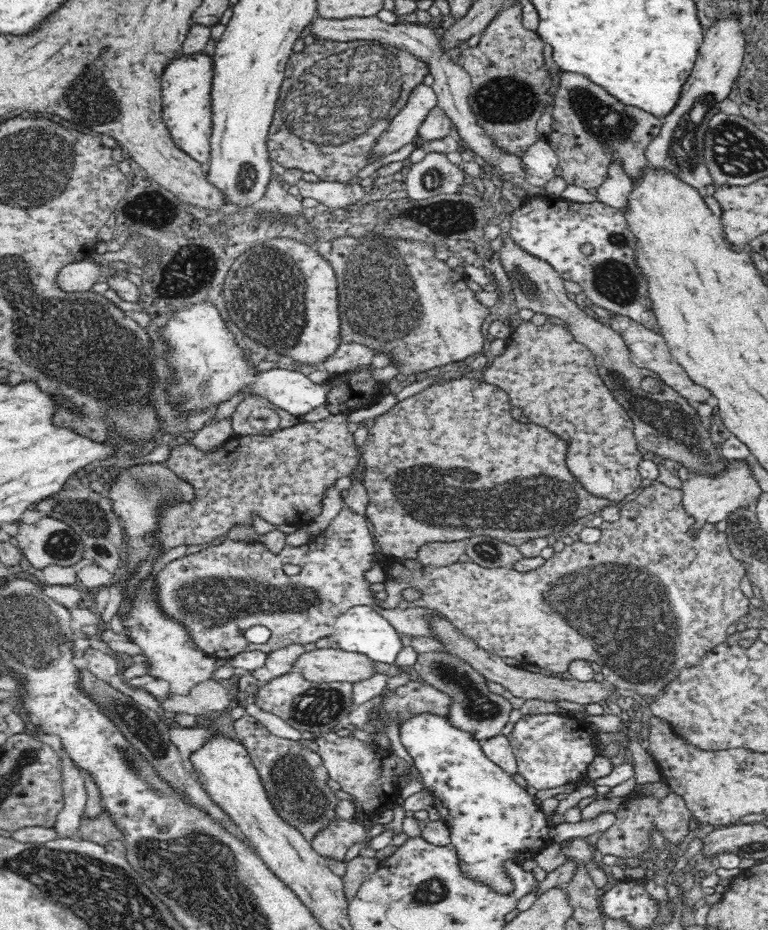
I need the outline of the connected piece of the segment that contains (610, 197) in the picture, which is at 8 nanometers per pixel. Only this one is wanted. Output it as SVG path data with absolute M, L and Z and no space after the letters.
M612 161L607 168L607 177L597 188L597 200L624 212L632 187L632 179L624 171L622 163Z

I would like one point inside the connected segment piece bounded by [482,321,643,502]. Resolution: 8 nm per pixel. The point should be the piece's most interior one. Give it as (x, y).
(555, 381)

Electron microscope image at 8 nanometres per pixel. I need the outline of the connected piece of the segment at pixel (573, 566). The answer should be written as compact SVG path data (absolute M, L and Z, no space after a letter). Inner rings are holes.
M653 482L646 486L641 493L636 494L632 501L620 504L618 520L604 521L599 529L601 537L595 543L584 543L580 540L566 545L561 552L545 560L544 564L536 570L518 572L513 567L484 568L476 563L454 563L443 567L423 565L418 559L402 559L387 557L381 564L385 570L384 593L378 596L377 606L392 610L392 608L430 608L438 611L451 622L469 640L475 642L480 648L490 651L501 657L516 658L522 666L534 664L552 672L566 672L573 660L590 660L601 666L601 672L607 681L614 687L636 691L641 696L659 696L664 687L668 686L680 669L698 666L702 656L711 651L715 646L724 642L728 636L726 630L730 624L735 624L741 619L746 619L752 609L749 598L742 593L740 581L746 573L745 564L732 556L732 551L727 543L725 532L716 529L716 525L706 523L701 526L698 534L692 537L688 530L695 524L694 517L690 517L682 505L683 491L680 488L668 488L662 482ZM414 587L421 589L422 596L416 601L406 601L402 597L405 588Z

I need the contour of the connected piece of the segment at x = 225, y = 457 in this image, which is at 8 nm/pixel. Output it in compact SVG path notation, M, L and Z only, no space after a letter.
M332 414L323 420L316 422L302 422L296 426L291 426L290 428L285 428L284 430L279 430L273 432L268 436L240 436L233 435L230 440L226 440L222 446L216 446L214 450L210 452L202 452L198 450L193 444L190 446L174 446L172 447L169 455L169 459L164 462L168 469L174 471L181 480L188 482L195 491L196 500L190 504L189 502L183 502L183 500L176 500L176 502L164 503L164 506L160 508L160 514L158 514L158 528L154 532L154 537L156 541L160 543L160 554L174 548L175 546L182 546L182 544L192 545L192 544L204 544L205 542L211 542L214 538L220 538L224 534L228 534L228 531L232 526L236 524L246 524L252 525L252 514L257 514L261 516L266 522L270 524L292 524L294 526L303 526L308 524L314 517L317 517L320 512L322 512L322 499L326 490L332 488L338 478L350 477L356 472L356 467L358 466L358 446L355 443L355 438L353 433L348 431L348 415L346 414Z

